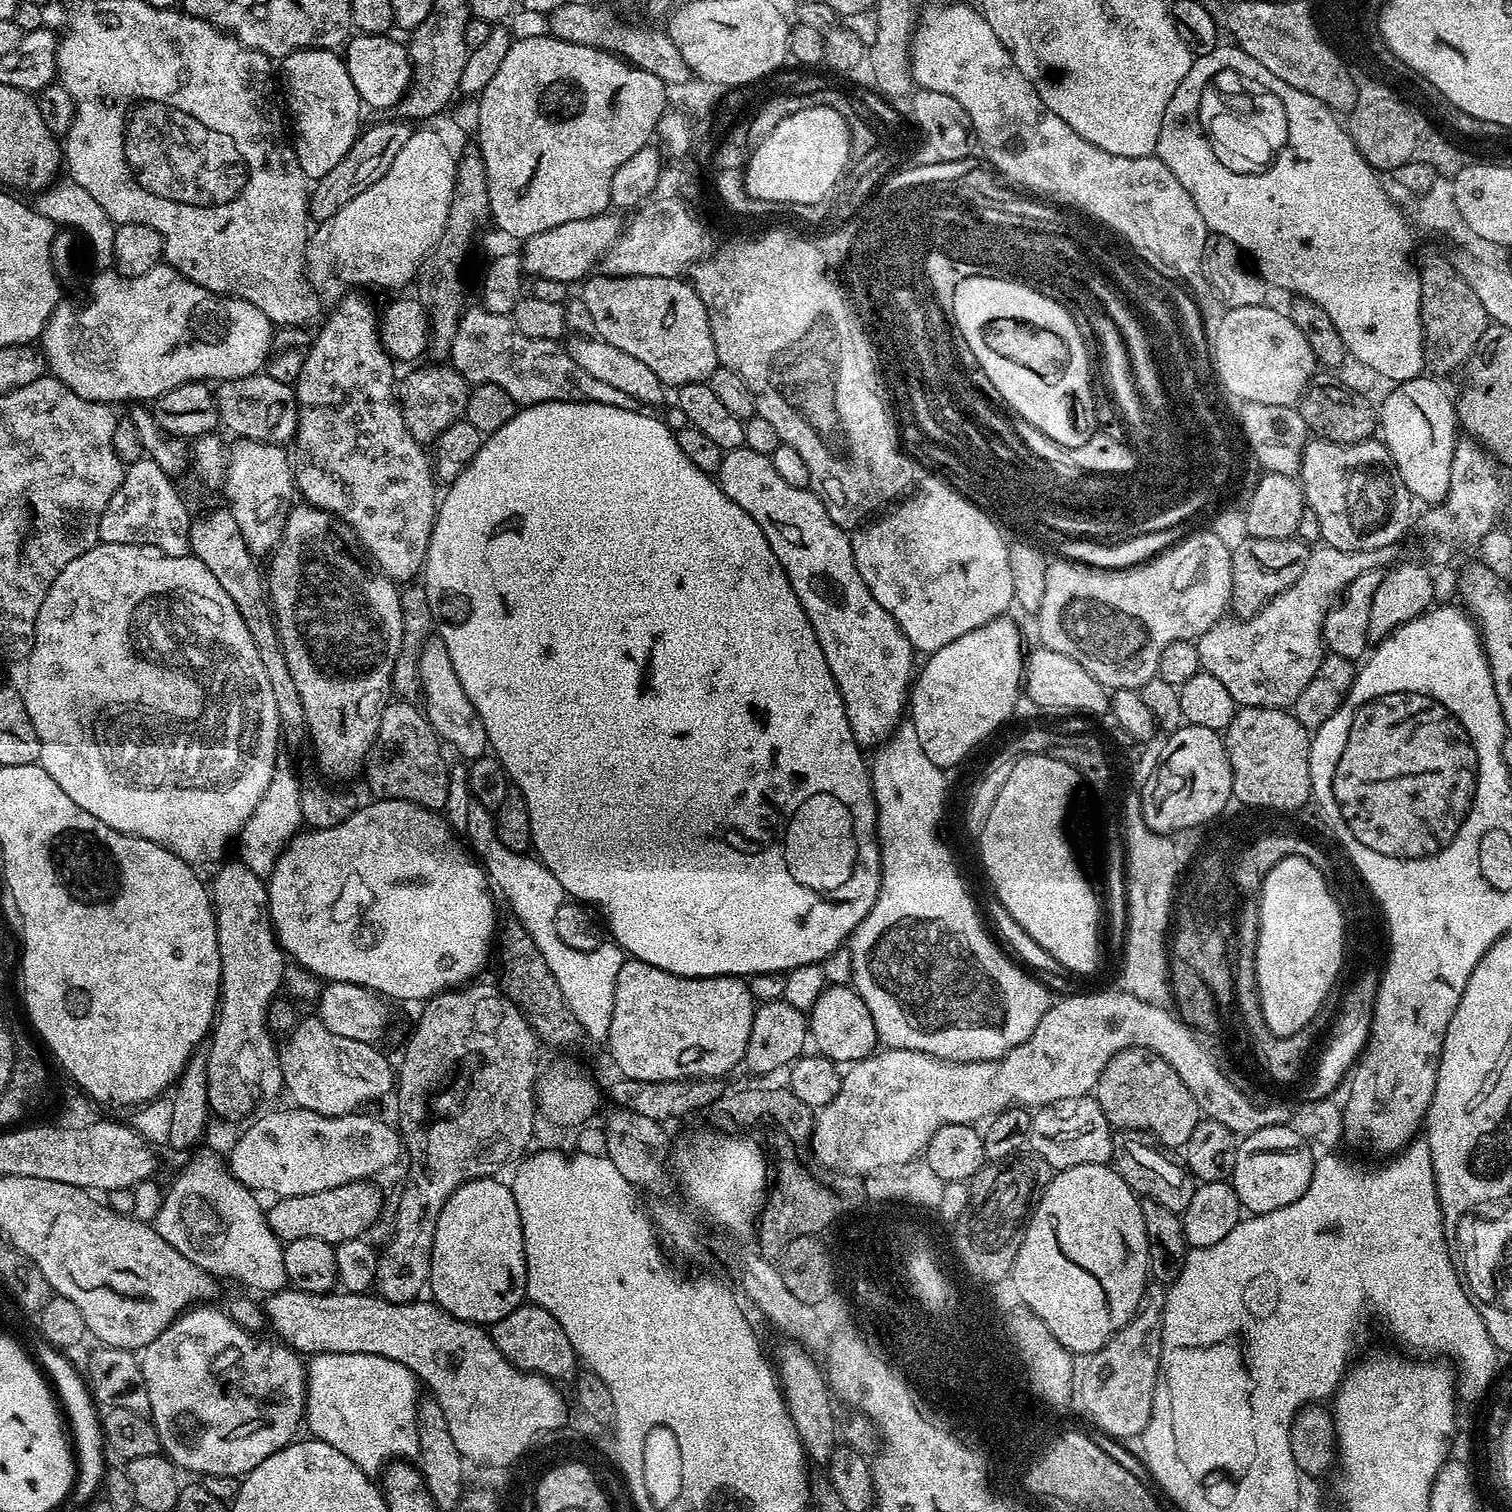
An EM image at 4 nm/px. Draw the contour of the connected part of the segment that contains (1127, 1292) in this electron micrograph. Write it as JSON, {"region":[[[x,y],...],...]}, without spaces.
{"region":[[[1083,1164],[1082,1166],[1070,1166],[1061,1168],[1056,1176],[1044,1188],[1044,1193],[1035,1201],[1030,1215],[1022,1228],[1022,1235],[1016,1245],[1016,1257],[1012,1263],[1012,1275],[1010,1284],[1016,1287],[1019,1303],[1024,1304],[1046,1324],[1050,1334],[1064,1349],[1072,1354],[1081,1354],[1099,1350],[1108,1338],[1119,1331],[1133,1317],[1137,1315],[1144,1297],[1146,1285],[1150,1280],[1150,1261],[1148,1258],[1148,1239],[1146,1238],[1146,1222],[1142,1222],[1140,1210],[1141,1197],[1133,1192],[1130,1186],[1126,1186],[1124,1179],[1118,1175],[1116,1169],[1108,1164]]]}

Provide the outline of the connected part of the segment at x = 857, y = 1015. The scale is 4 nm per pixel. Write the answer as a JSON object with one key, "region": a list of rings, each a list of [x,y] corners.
{"region":[[[847,983],[844,984],[836,984],[833,988],[832,985],[825,987],[823,994],[814,1002],[808,1016],[810,1040],[813,1045],[816,1043],[815,1051],[821,1056],[828,1057],[829,1060],[835,1060],[840,1066],[848,1066],[855,1061],[865,1060],[868,1056],[873,1055],[878,1048],[876,1027],[874,1026],[874,1018],[870,1018],[870,1010],[862,1002],[862,998],[855,988]]]}

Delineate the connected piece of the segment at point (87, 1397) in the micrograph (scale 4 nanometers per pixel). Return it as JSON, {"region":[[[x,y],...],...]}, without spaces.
{"region":[[[44,1346],[41,1349],[40,1356],[38,1355],[39,1367],[46,1373],[51,1387],[58,1397],[58,1403],[66,1417],[67,1427],[70,1429],[70,1440],[74,1445],[74,1468],[78,1473],[78,1479],[74,1484],[74,1496],[77,1496],[80,1502],[88,1502],[93,1499],[92,1491],[95,1488],[97,1491],[101,1487],[106,1471],[106,1463],[104,1464],[106,1445],[102,1416],[99,1411],[96,1413],[98,1404],[86,1383],[85,1377],[83,1375],[80,1377],[76,1373],[75,1366],[64,1357],[67,1355],[51,1346]]]}

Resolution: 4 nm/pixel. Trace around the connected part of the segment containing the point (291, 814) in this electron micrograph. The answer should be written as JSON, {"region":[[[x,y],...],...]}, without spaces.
{"region":[[[284,754],[277,755],[274,778],[270,778],[270,786],[266,786],[266,794],[262,794],[262,802],[258,802],[258,807],[254,810],[254,814],[250,814],[246,826],[240,831],[238,837],[240,863],[245,864],[261,878],[271,873],[281,852],[287,848],[289,840],[301,831],[304,824],[300,801],[301,787],[301,781],[296,781],[287,758]]]}

